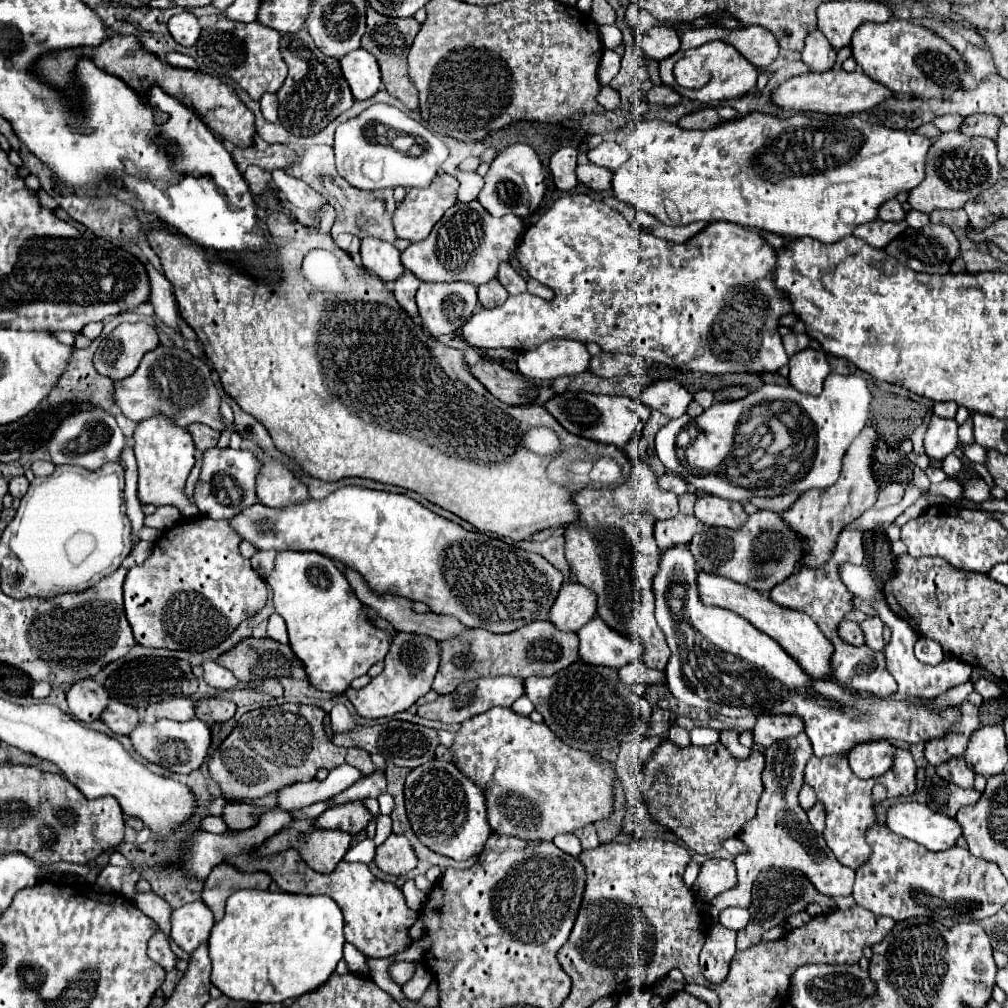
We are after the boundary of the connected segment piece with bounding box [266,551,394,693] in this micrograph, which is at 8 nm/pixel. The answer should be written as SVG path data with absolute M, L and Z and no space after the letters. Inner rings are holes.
M280 551L274 571L266 581L274 593L276 613L286 621L290 647L306 665L308 681L316 689L344 693L352 679L366 675L374 663L386 657L394 633L372 625L366 607L358 601L346 577L330 557L314 551Z

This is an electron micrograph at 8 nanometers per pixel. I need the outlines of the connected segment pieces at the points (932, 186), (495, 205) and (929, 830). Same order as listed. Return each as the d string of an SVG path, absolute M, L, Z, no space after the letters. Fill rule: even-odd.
M960 131L942 133L942 137L934 141L934 149L930 149L930 157L926 159L926 181L910 191L908 203L922 213L932 213L934 209L962 209L966 201L978 197L998 181L1000 165L996 153L996 143L990 139L968 137Z
M524 143L510 145L506 151L498 153L498 157L492 161L490 171L484 175L484 187L478 195L478 201L484 205L484 209L490 215L516 215L516 217L528 217L532 215L544 197L546 185L542 175L542 163L532 147Z
M896 803L888 809L888 827L930 851L944 851L962 837L962 825L946 815L938 815L928 805Z

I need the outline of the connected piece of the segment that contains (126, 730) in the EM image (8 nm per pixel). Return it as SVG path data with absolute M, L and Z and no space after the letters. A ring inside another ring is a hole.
M112 699L110 705L106 707L106 713L102 713L102 721L108 725L108 729L112 733L130 735L134 725L140 723L140 717L138 717L138 711L134 707Z

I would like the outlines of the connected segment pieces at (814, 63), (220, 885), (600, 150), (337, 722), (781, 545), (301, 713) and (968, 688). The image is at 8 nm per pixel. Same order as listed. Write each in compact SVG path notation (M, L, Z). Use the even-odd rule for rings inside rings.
M810 33L806 37L806 47L802 51L802 61L810 67L810 71L822 73L836 65L836 49L826 41L824 33Z
M230 863L216 865L212 873L208 875L202 891L202 901L210 907L214 913L214 919L220 921L224 917L224 905L226 899L232 895L232 891L240 889L268 889L272 883L272 877L266 873L242 873Z
M602 141L596 149L588 151L588 159L598 167L616 171L628 159L628 153L616 141Z
M334 705L330 711L330 717L332 717L334 733L344 733L344 731L356 727L355 719L344 705Z
M756 511L748 517L746 525L736 531L724 527L708 527L702 533L696 533L688 543L688 549L698 561L698 567L706 573L710 571L714 575L746 583L754 589L770 589L782 583L798 569L798 565L802 565L808 547L806 541L794 533L778 513ZM768 569L774 569L772 577ZM770 581L774 581L774 585L770 585Z
M296 703L244 713L208 763L212 779L220 785L226 797L242 801L276 793L290 783L312 781L318 769L332 771L344 763L360 769L364 775L374 773L370 755L364 749L336 747L328 739L322 721L324 711L320 707Z
M970 679L970 681L966 681L966 683L958 685L958 687L954 687L952 691L944 693L942 697L938 697L934 703L930 703L930 707L932 709L944 709L948 705L960 705L972 691L974 691L974 681Z

